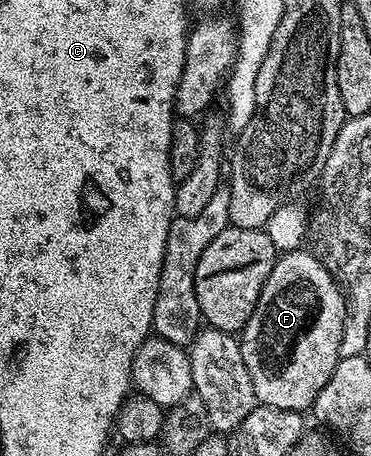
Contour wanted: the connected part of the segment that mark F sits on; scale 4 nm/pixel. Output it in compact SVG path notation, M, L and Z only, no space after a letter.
M304 248L281 253L258 296L258 304L250 320L238 338L257 403L301 412L307 411L307 406L308 409L315 407L318 392L326 388L326 380L330 380L341 360L338 344L342 344L343 319L344 296L332 279L332 273L320 263L319 258Z

